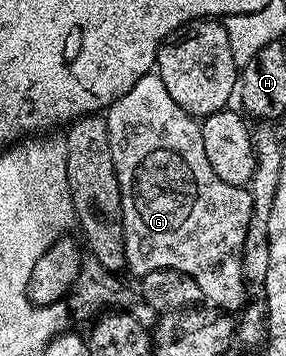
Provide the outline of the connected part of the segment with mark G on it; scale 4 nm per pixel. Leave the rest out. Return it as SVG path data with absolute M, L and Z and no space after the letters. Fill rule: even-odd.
M156 73L139 77L123 97L108 107L103 118L122 195L121 223L128 273L134 277L155 273L155 269L187 273L187 277L199 285L206 304L225 313L240 312L247 303L247 280L241 254L253 212L251 193L245 187L227 185L227 181L215 177L215 169L211 169L211 161L207 161L207 152L203 150L200 122L175 105L171 93L167 93L167 85L163 85Z

